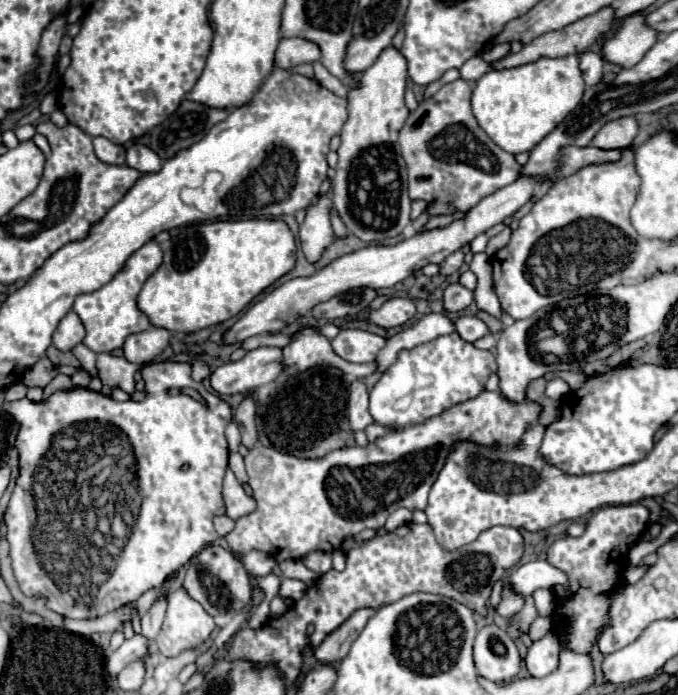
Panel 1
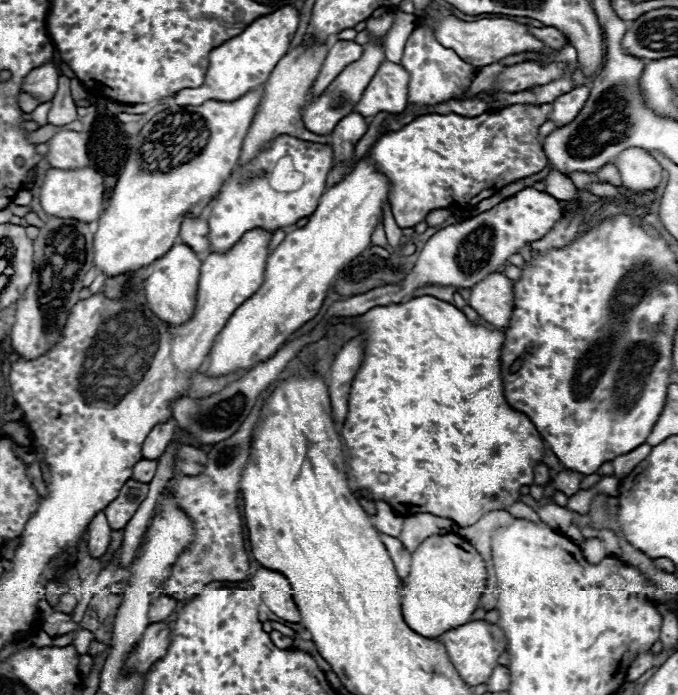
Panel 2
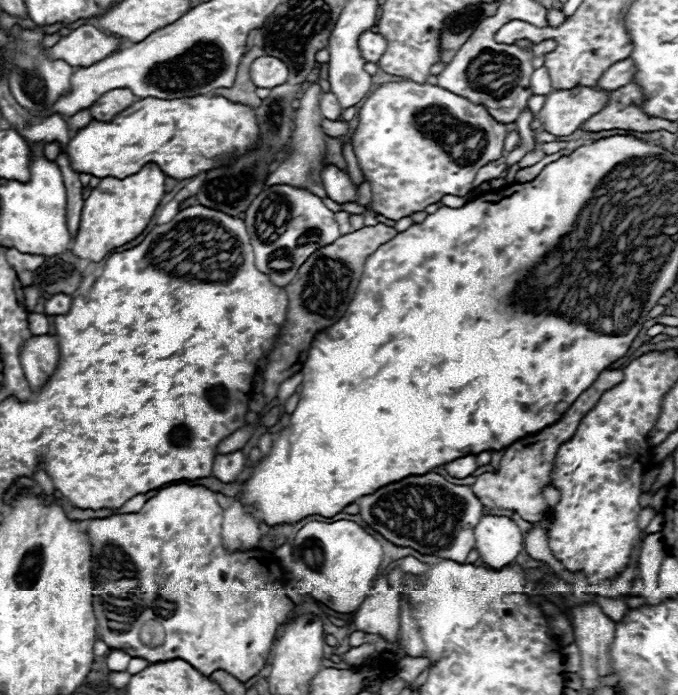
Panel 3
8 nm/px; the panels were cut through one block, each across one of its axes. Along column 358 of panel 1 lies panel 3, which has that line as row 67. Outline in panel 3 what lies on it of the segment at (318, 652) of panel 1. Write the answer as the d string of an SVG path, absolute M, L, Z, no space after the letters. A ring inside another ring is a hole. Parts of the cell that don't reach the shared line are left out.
M630 58L620 60L620 62L612 64L612 66L600 76L596 88L610 92L610 90L616 90L616 88L620 88L620 86L626 86L626 84L632 80L634 72L636 72L636 68L634 68L634 64L632 64Z

